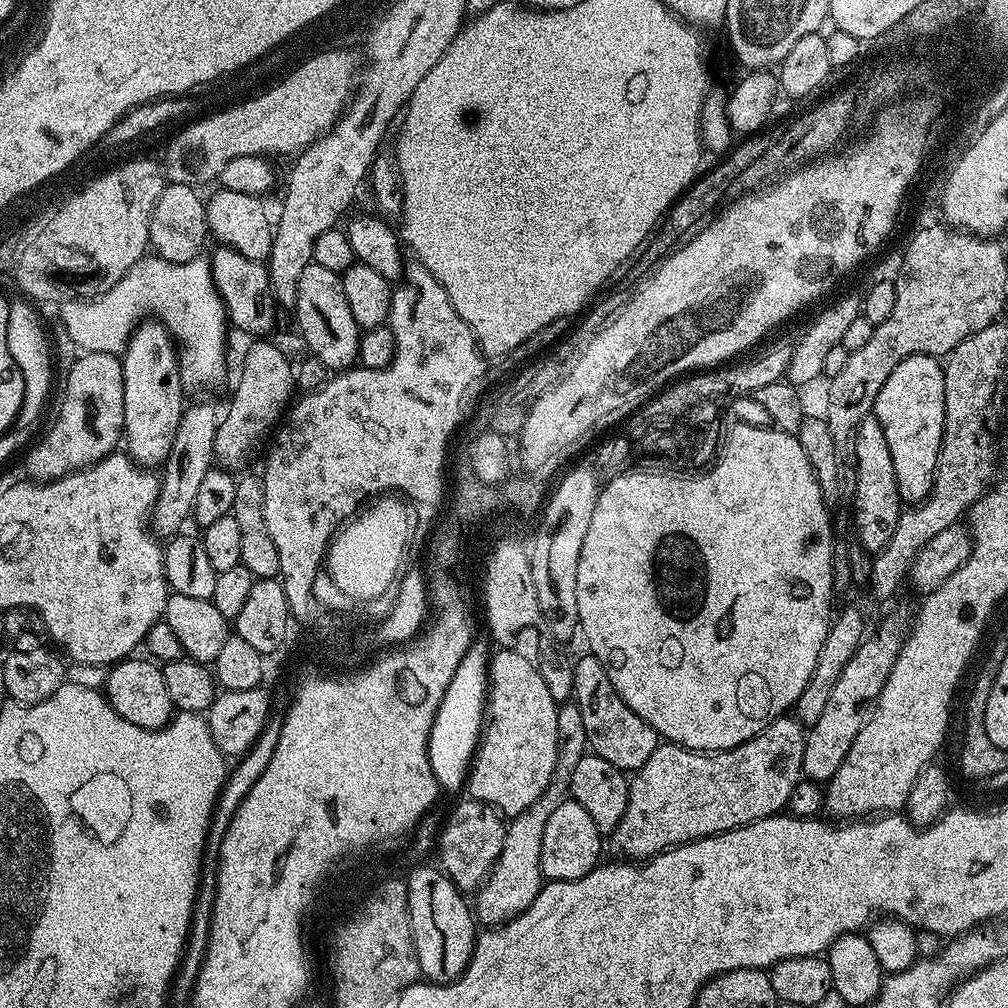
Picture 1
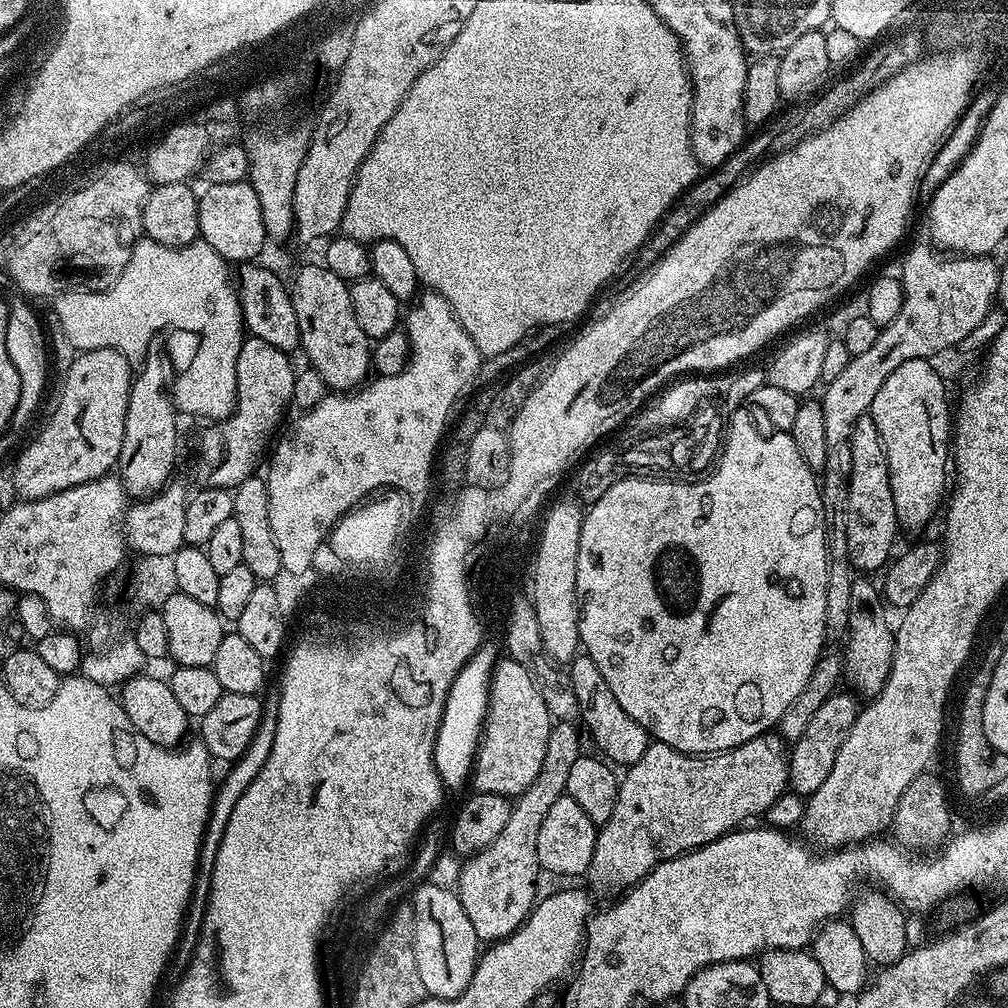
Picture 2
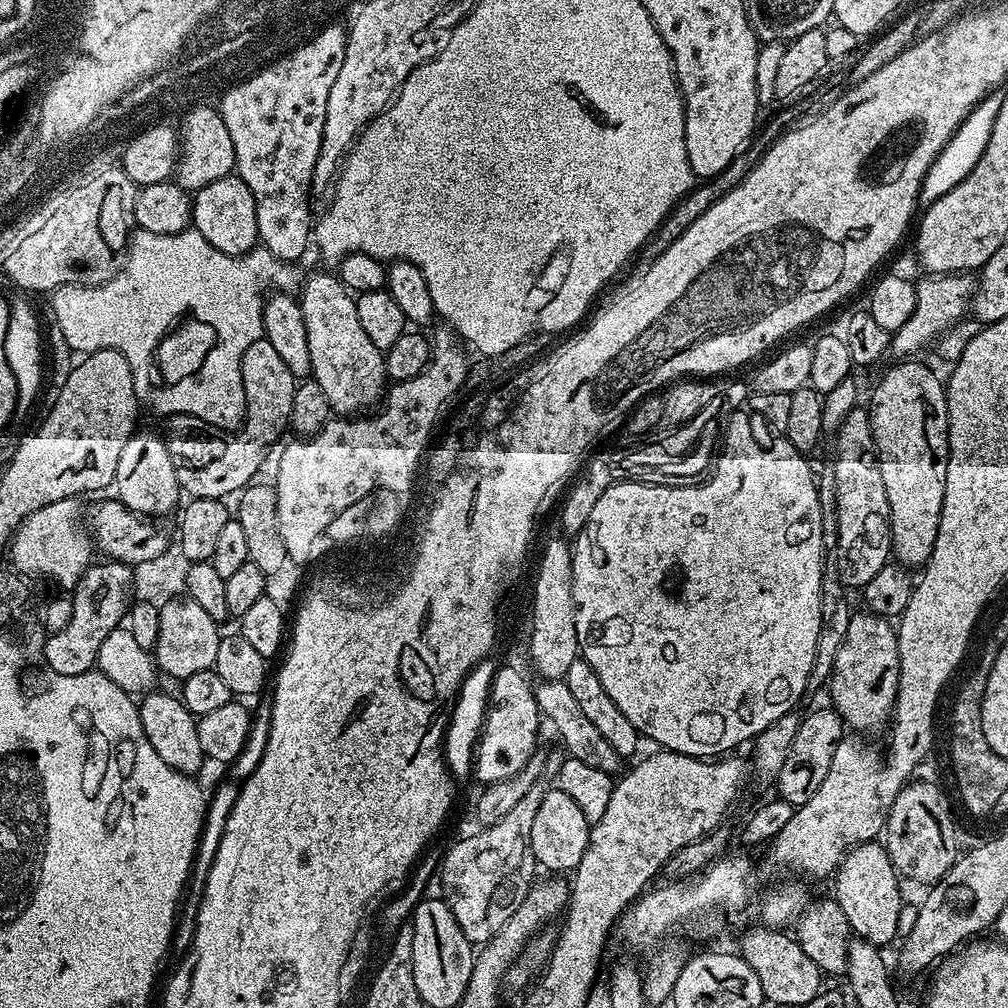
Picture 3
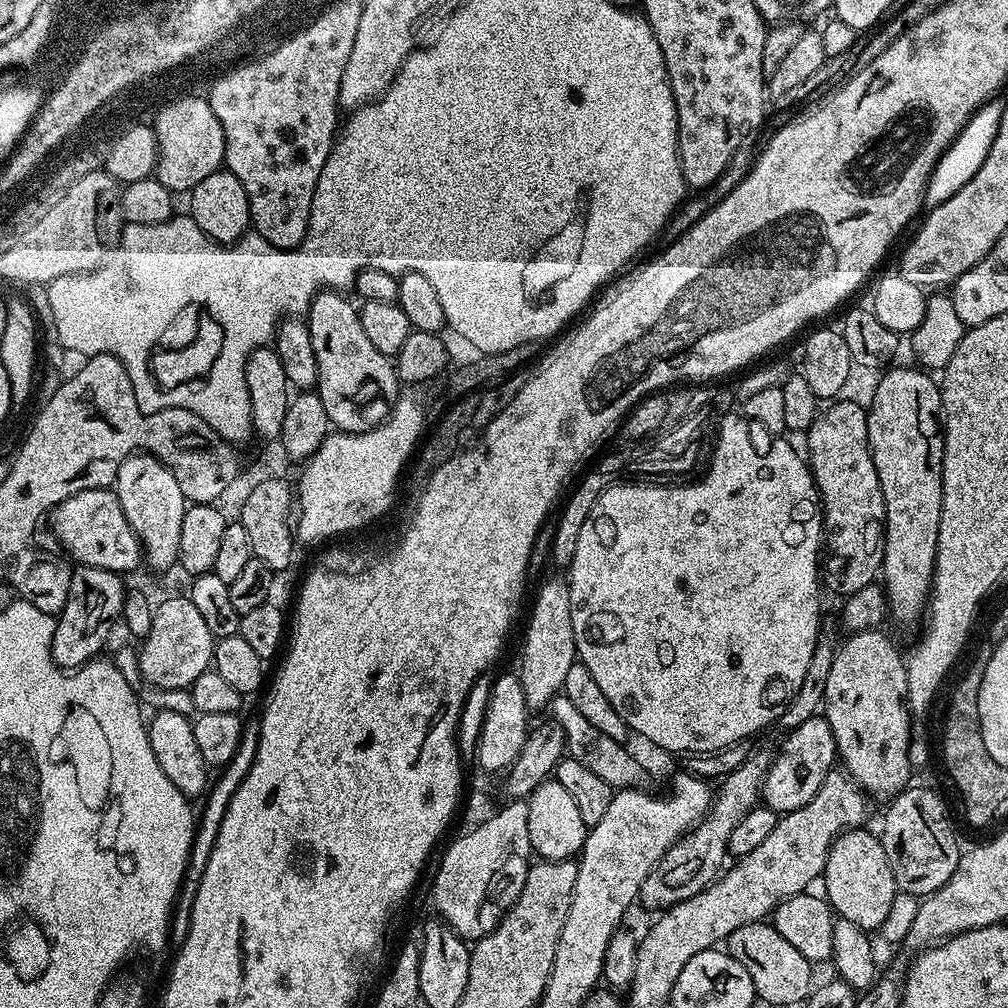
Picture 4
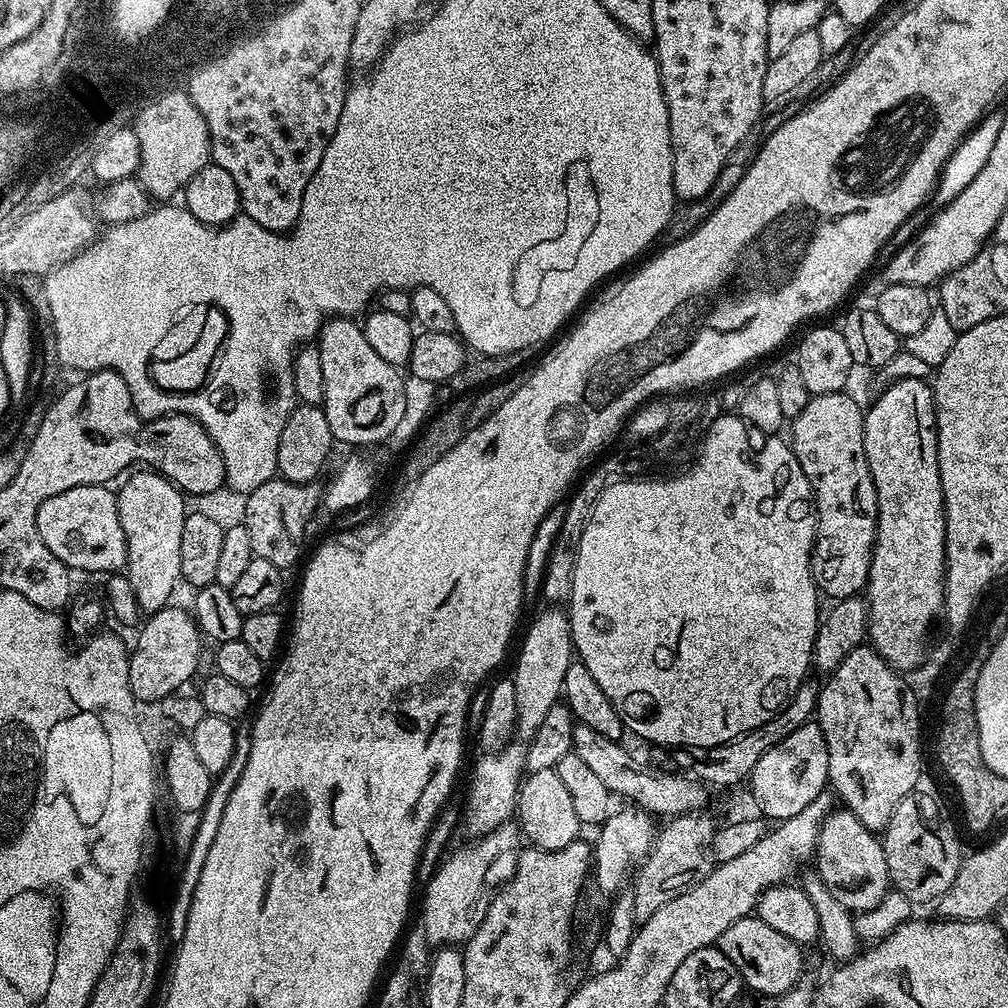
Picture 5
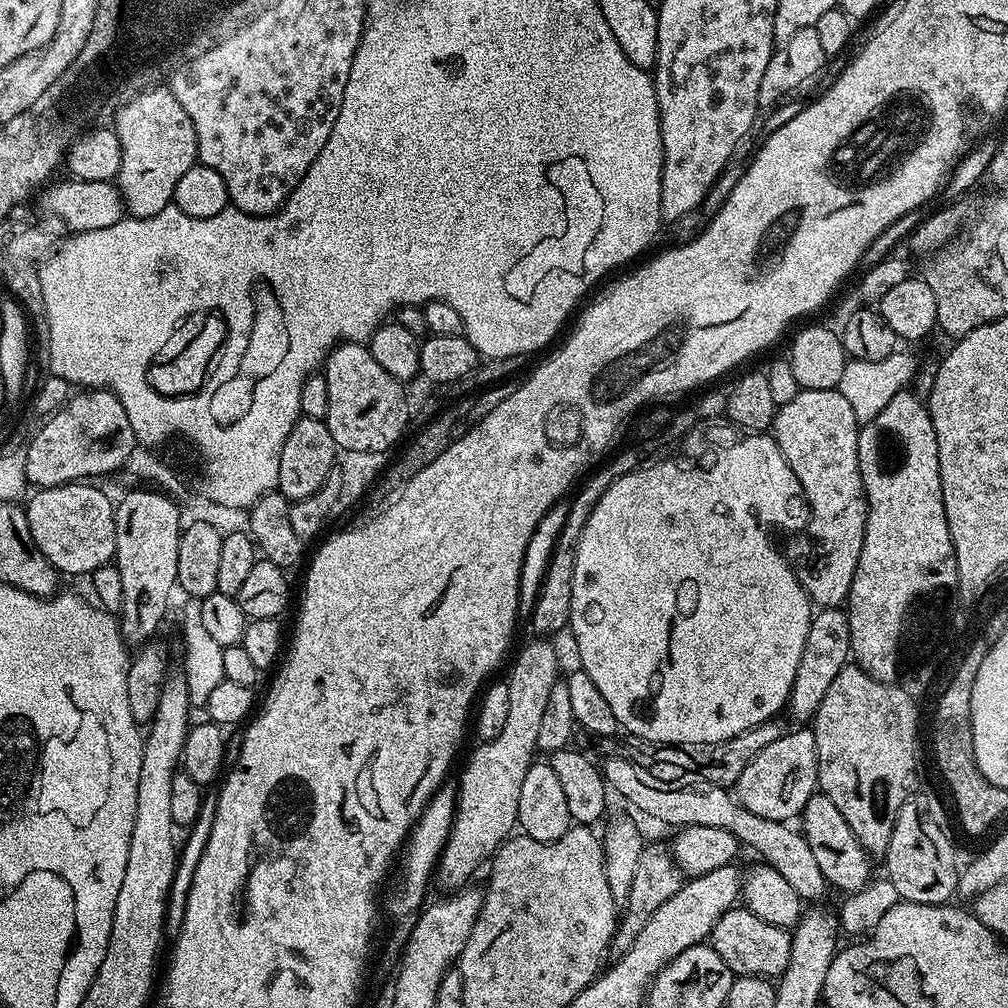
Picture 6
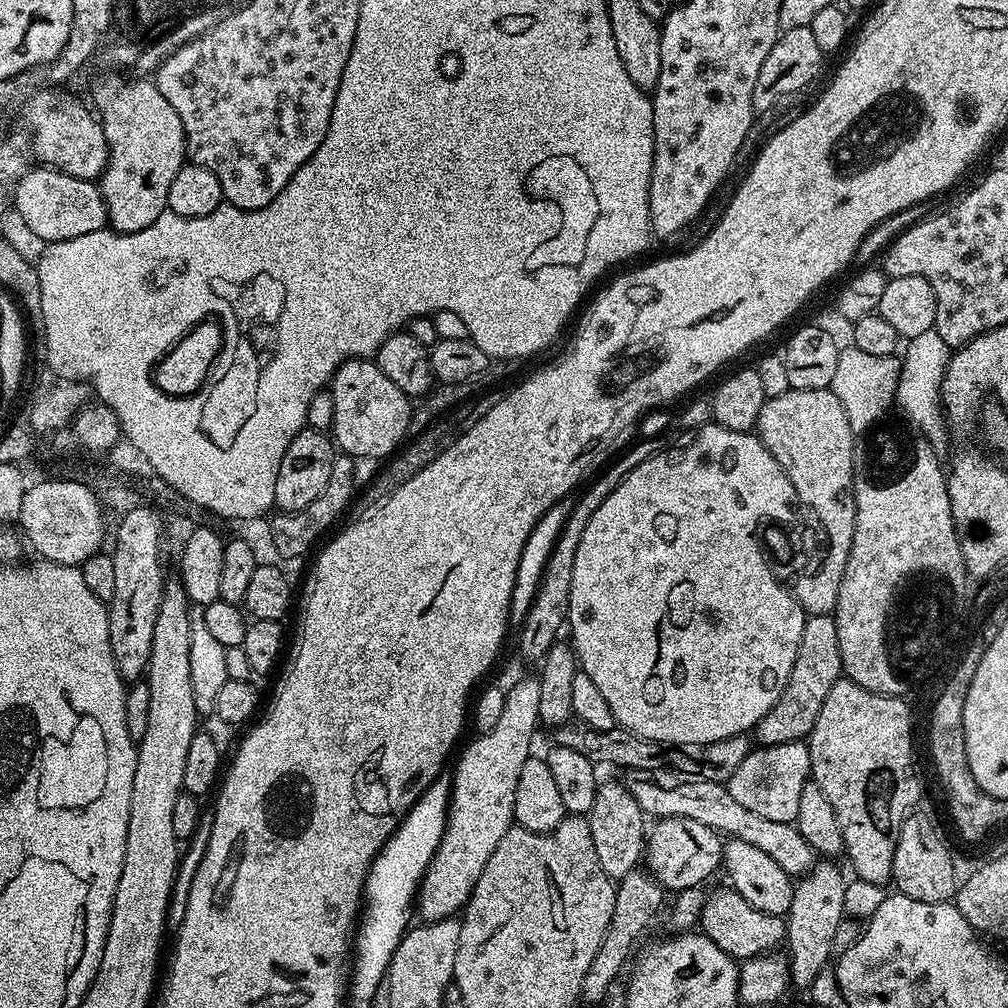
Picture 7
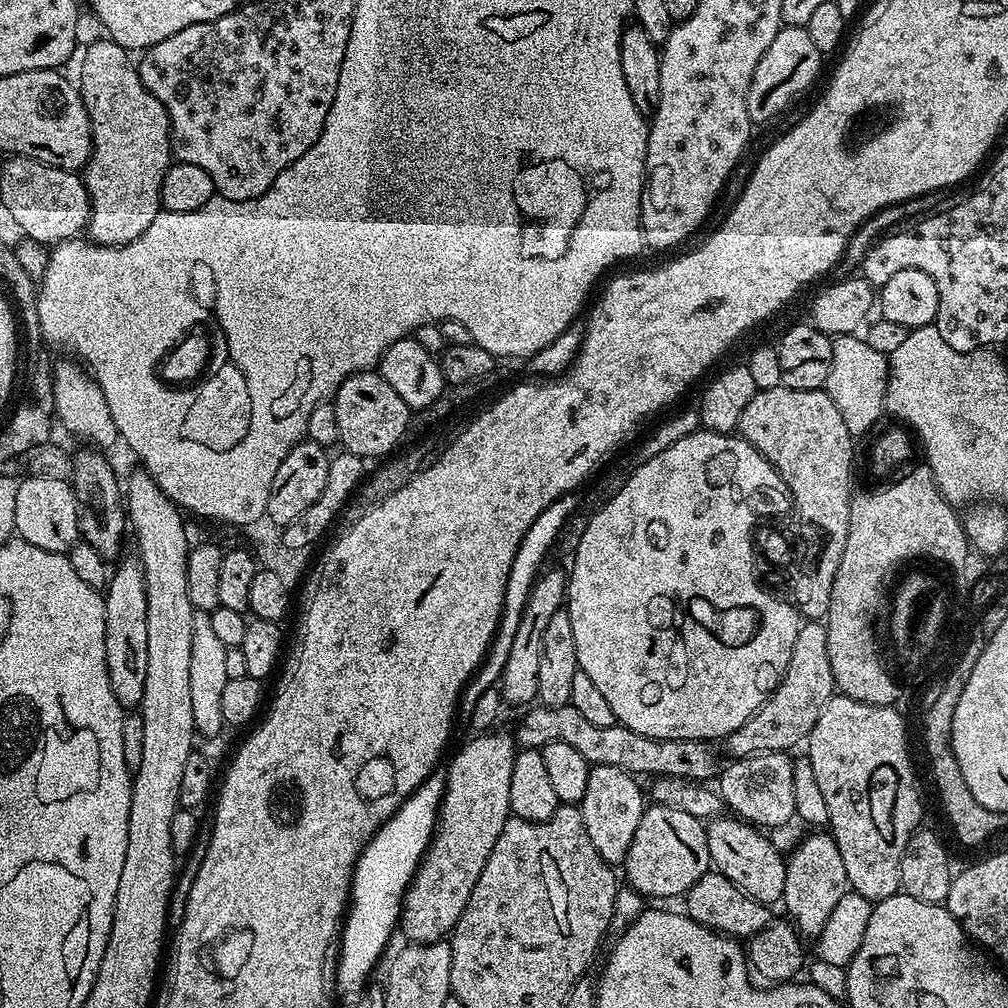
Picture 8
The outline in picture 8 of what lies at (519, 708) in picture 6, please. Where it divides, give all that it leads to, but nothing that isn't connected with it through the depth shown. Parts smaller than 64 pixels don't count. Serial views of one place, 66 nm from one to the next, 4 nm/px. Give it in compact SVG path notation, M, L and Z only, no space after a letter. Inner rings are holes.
M489 731L487 734L473 735L473 740L446 764L448 787L440 804L439 819L432 836L431 844L412 882L404 895L403 911L400 913L399 931L404 931L409 941L418 944L435 944L443 941L451 933L458 922L462 910L466 910L466 902L482 874L482 866L486 866L486 858L490 858L490 850L494 850L494 842L498 842L498 834L502 834L502 826L506 826L512 811L510 806L510 774L514 774L514 762L518 744L511 735L504 732Z

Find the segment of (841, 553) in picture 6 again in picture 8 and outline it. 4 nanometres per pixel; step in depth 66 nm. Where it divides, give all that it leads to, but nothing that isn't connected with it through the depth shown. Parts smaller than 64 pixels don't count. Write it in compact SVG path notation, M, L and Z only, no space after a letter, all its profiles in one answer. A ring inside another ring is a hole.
M783 386L779 388L765 388L757 391L754 398L750 398L750 406L746 406L746 410L742 410L738 432L746 442L750 442L755 446L772 463L776 473L784 480L784 486L788 489L789 497L794 501L796 508L803 511L804 517L811 517L812 520L815 520L818 524L823 524L824 528L827 529L827 537L830 538L830 542L827 544L824 559L820 560L819 569L814 574L810 574L809 582L799 587L798 600L794 604L796 611L800 613L801 617L807 618L812 622L819 621L828 615L830 584L834 582L834 574L838 570L838 562L842 562L842 550L846 550L846 534L850 530L850 502L852 501L854 491L854 485L852 485L852 443L854 443L854 437L851 432L846 430L846 422L842 422L842 414L838 414L838 406L834 406L834 402L828 397L827 392L823 390L815 392L810 390L794 390L793 388L785 388Z

